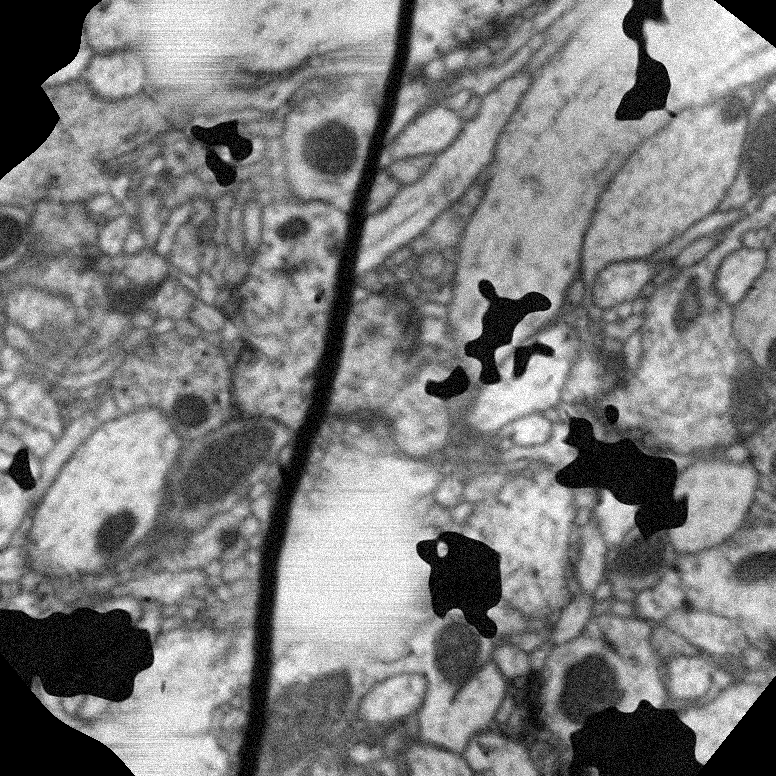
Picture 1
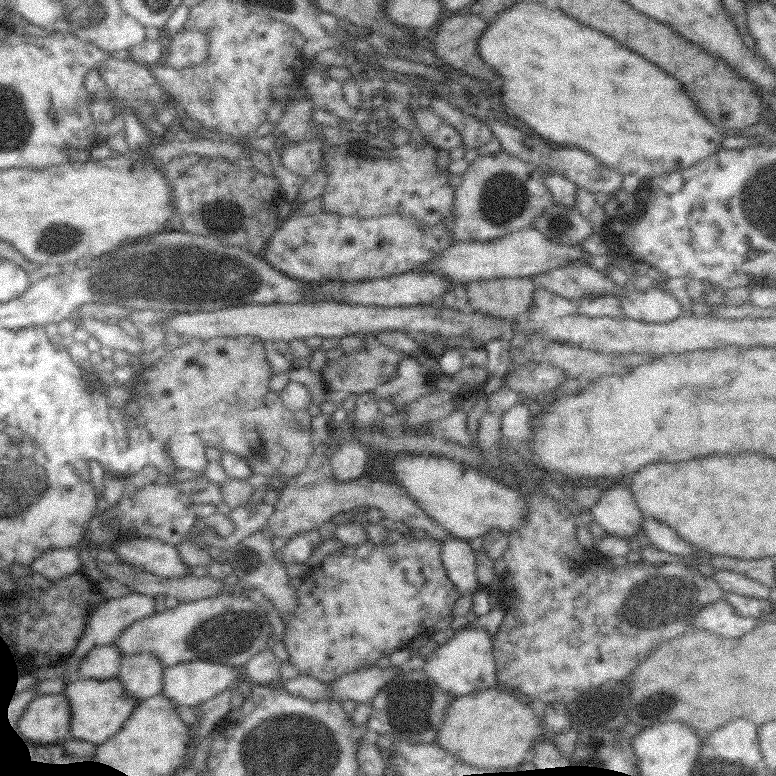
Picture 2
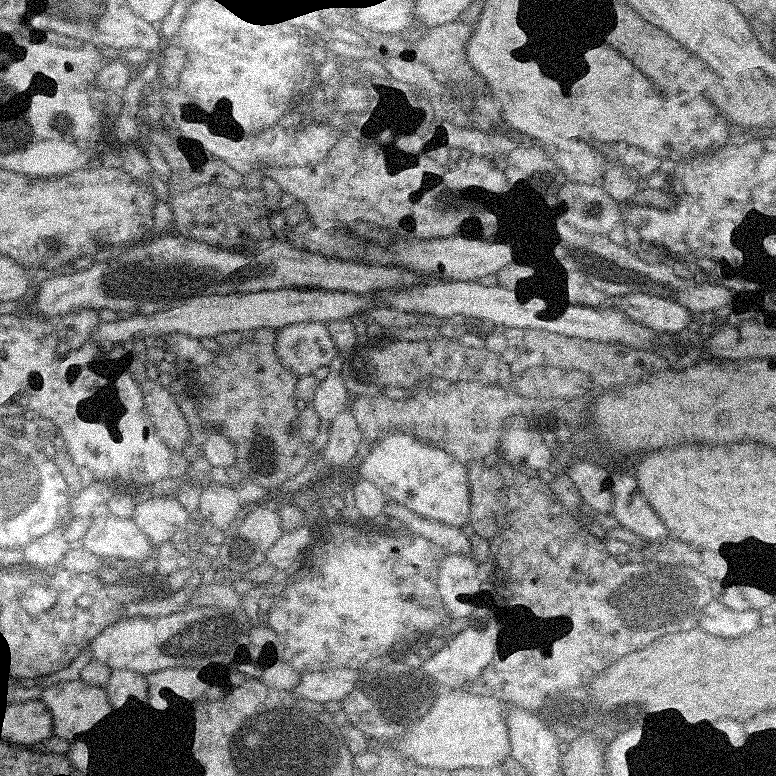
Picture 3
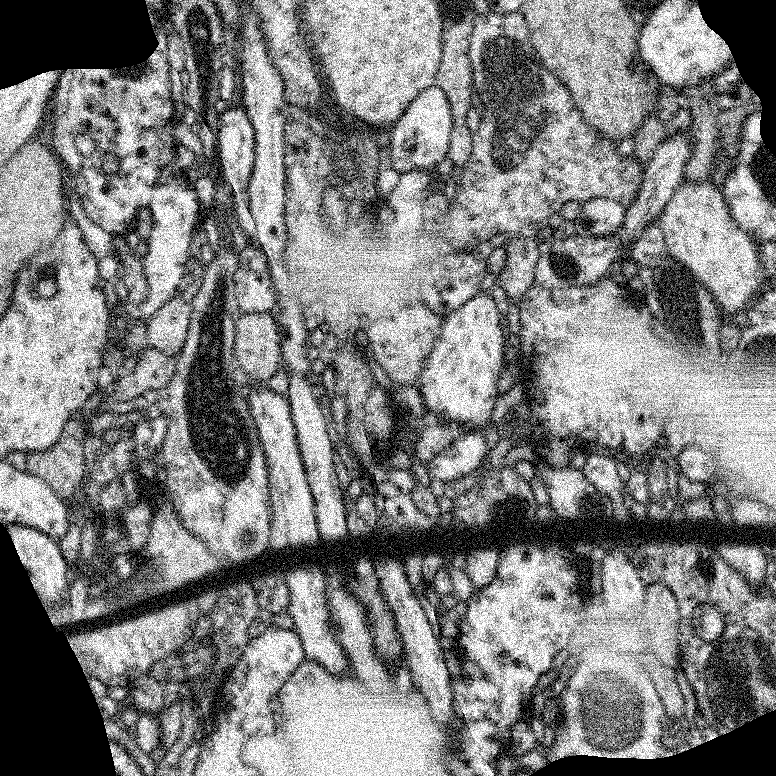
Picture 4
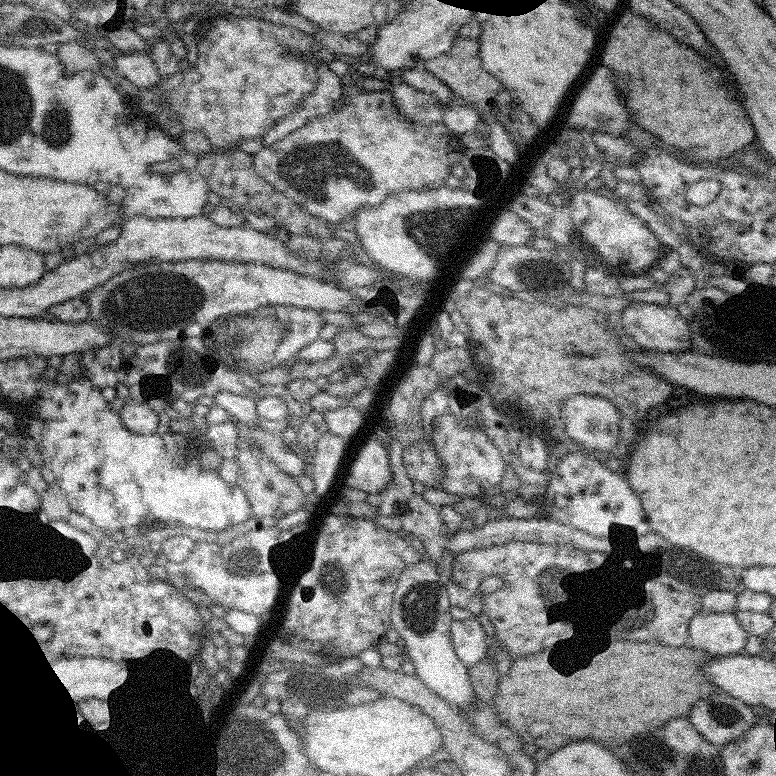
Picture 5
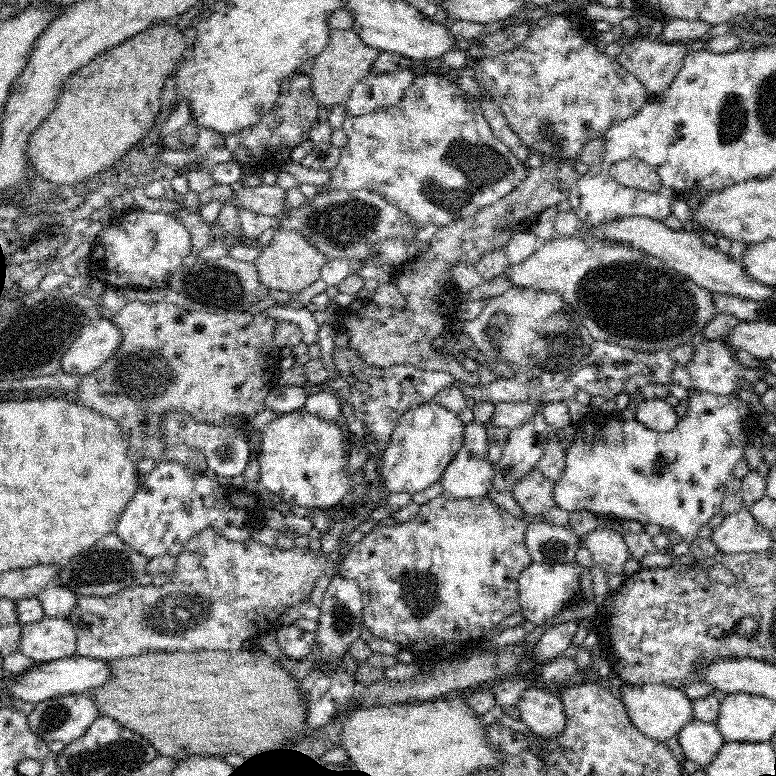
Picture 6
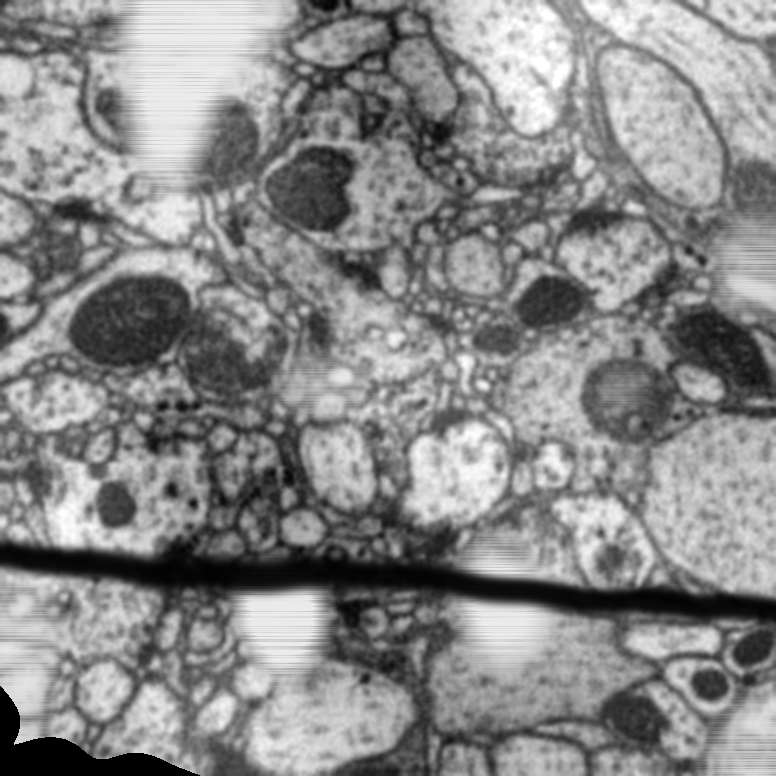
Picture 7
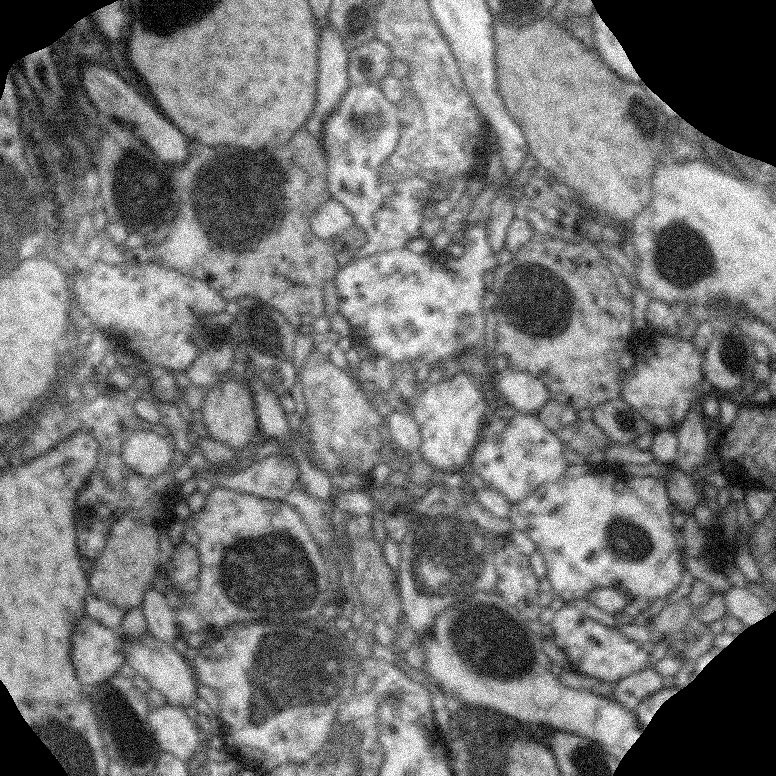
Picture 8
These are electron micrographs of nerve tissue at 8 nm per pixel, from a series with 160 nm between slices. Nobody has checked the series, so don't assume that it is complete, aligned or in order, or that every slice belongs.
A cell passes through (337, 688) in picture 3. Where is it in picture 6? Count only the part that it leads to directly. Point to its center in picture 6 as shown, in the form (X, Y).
(540, 712)

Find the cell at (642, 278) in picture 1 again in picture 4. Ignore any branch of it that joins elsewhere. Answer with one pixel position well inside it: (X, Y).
(405, 199)

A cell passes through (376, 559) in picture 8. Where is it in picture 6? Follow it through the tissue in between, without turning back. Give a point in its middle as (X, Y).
(380, 335)

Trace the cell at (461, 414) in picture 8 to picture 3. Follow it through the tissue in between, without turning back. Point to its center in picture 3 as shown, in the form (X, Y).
(410, 472)

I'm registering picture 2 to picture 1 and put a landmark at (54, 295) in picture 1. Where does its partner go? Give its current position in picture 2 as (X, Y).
(237, 48)

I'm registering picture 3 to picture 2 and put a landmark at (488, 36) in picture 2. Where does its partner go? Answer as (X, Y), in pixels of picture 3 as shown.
(493, 38)

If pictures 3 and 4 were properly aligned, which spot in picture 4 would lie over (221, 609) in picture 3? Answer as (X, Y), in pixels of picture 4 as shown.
(661, 504)

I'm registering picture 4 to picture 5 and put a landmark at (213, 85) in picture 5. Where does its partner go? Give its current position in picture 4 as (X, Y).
(161, 656)

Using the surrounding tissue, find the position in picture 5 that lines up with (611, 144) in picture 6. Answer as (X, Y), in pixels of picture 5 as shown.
(173, 149)

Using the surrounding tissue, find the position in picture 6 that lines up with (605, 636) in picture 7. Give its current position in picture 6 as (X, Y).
(173, 672)

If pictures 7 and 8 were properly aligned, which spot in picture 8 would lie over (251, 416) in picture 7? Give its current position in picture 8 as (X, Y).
(474, 492)

